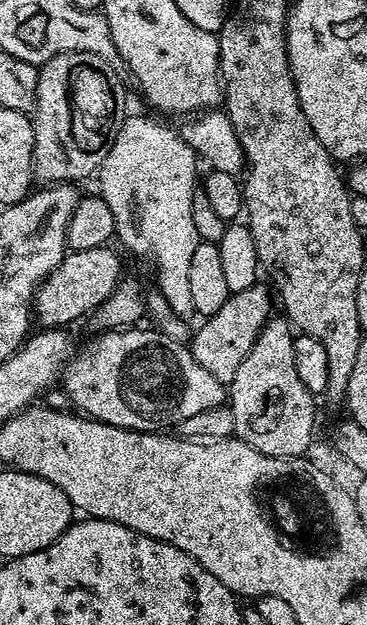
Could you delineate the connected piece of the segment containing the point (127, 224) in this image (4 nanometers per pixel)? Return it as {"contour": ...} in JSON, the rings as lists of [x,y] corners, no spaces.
{"contour":[[[129,114],[124,124],[118,129],[118,137],[114,137],[114,145],[110,145],[110,153],[102,161],[98,172],[100,188],[98,194],[110,205],[110,213],[114,213],[116,226],[115,238],[128,251],[141,255],[152,262],[156,270],[156,287],[164,298],[164,303],[180,319],[193,318],[194,301],[190,294],[190,260],[194,257],[194,249],[198,249],[200,238],[198,229],[194,229],[194,217],[190,213],[190,205],[194,205],[194,193],[198,189],[196,183],[196,163],[198,157],[186,141],[182,141],[179,130],[159,123],[151,114]]]}

